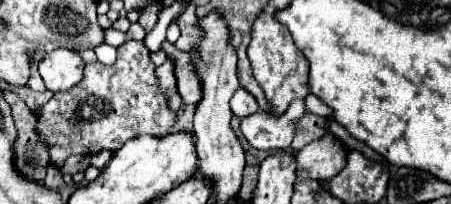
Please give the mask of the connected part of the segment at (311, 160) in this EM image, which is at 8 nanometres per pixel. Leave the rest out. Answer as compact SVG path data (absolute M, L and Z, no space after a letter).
M333 134L307 144L295 154L297 160L297 180L311 178L311 180L329 180L337 172L345 168L345 146L335 140Z

